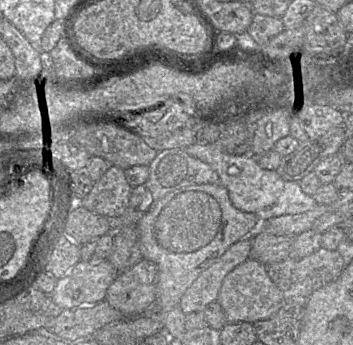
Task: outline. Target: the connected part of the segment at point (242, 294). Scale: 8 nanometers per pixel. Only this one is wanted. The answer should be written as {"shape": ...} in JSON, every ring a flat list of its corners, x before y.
{"shape":[[253,258,247,259,228,273,217,298,227,323,246,322,252,325,270,319,281,307,282,300,283,295,269,278,266,265]]}

